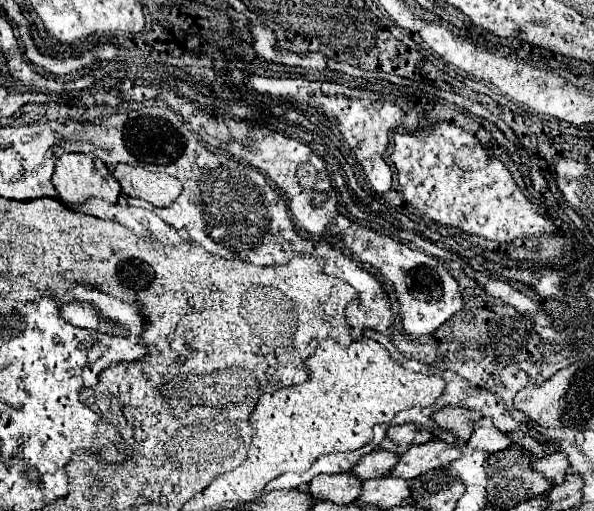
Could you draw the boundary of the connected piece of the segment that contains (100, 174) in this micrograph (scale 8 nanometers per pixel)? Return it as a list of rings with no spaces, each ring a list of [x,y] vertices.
[[[69,153],[69,155],[61,155],[57,165],[55,165],[55,173],[53,173],[53,185],[59,193],[59,199],[77,209],[81,207],[87,199],[91,197],[99,197],[105,199],[109,203],[117,203],[119,195],[121,195],[121,185],[115,181],[115,177],[111,175],[111,171],[105,167],[105,163],[95,157],[95,155],[85,155],[85,153]]]

